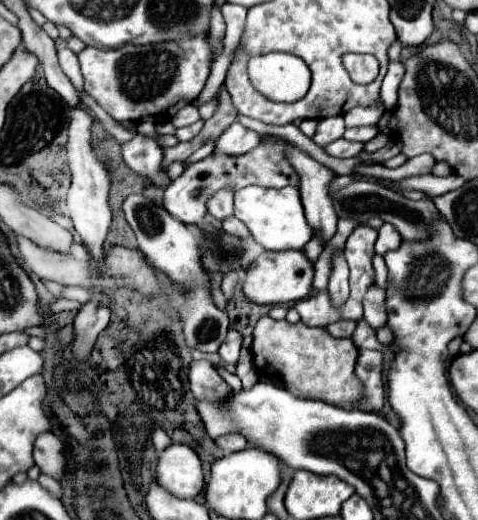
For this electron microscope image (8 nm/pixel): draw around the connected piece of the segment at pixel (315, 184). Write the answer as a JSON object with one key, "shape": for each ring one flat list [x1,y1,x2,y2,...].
{"shape":[[291,146,287,156,297,174,301,176,299,192,305,208,305,218,313,230,313,236,321,238,323,244,327,244,337,232,337,212,333,208,331,196,327,194,329,182,335,172,321,166,297,146]]}

